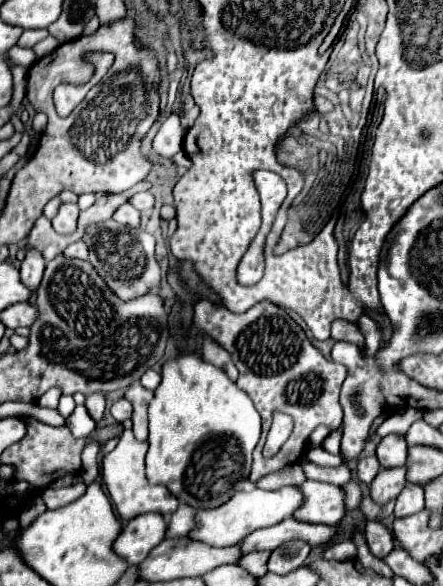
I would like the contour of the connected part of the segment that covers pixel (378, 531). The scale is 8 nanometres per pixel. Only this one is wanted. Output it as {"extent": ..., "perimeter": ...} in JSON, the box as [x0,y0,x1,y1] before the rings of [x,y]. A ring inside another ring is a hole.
{"extent":[365,521,393,557],"perimeter":[[[381,521],[365,523],[365,541],[375,557],[385,557],[393,549],[393,533]]]}

